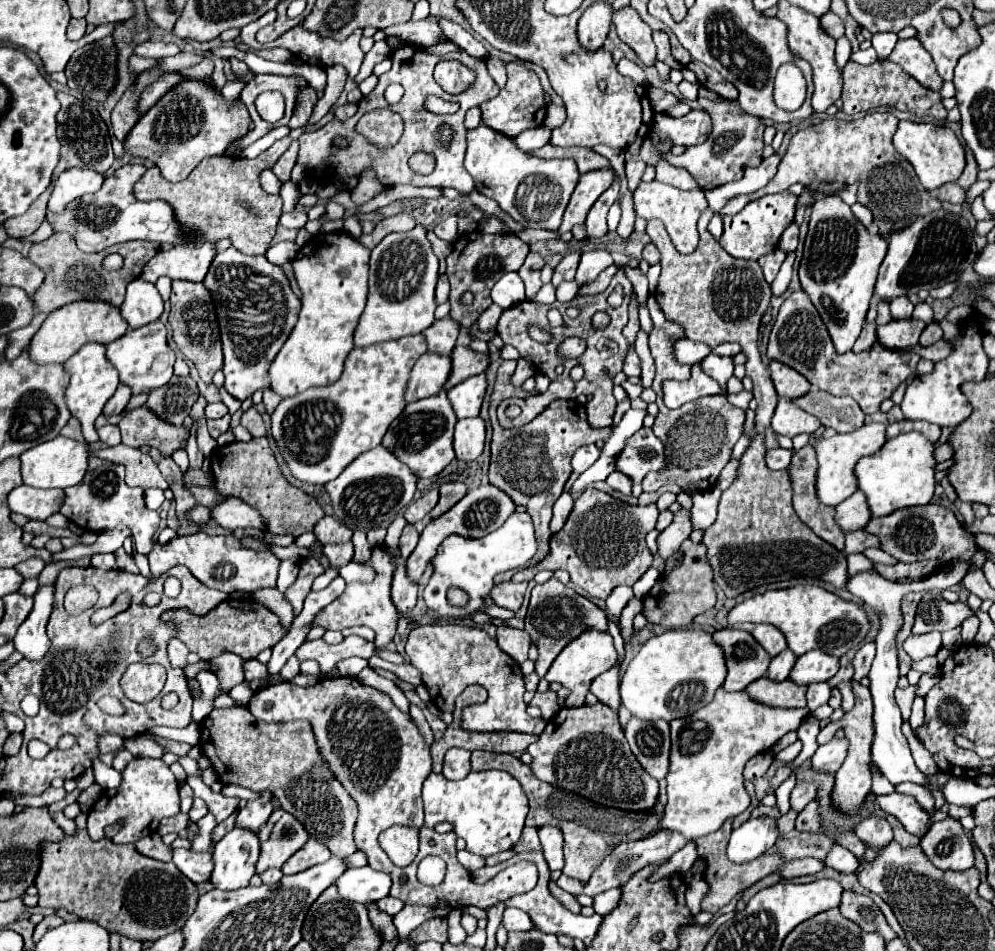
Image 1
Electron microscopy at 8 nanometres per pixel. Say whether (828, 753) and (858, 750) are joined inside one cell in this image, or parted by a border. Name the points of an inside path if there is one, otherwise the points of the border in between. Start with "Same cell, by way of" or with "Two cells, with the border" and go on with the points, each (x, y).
Two cells, with the border (836, 772), (843, 765), (845, 758), (847, 758), (848, 740), (847, 738), (845, 738)

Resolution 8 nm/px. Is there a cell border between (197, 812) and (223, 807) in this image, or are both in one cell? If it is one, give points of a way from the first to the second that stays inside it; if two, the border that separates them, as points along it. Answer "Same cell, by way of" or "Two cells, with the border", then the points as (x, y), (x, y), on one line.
Two cells, with the border (195, 797), (199, 797), (204, 800), (204, 803), (208, 806), (209, 813)

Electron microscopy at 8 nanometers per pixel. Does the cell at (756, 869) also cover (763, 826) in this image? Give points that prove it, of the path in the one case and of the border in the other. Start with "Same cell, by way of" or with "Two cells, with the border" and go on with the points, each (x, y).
Two cells, with the border (734, 829), (727, 846), (729, 860), (742, 864), (771, 852)

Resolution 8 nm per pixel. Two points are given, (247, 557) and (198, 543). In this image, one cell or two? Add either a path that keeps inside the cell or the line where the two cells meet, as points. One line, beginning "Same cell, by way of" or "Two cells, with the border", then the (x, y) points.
Same cell, by way of (223, 551)

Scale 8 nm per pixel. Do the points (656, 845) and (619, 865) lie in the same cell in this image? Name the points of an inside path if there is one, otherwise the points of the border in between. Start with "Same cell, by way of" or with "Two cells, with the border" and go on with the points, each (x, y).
Same cell, by way of (629, 854)

